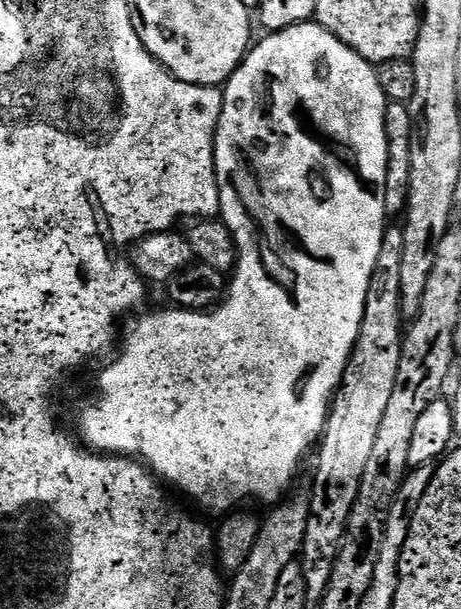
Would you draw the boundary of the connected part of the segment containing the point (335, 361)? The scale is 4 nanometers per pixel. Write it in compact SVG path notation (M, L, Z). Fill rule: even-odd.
M315 20L300 22L297 26L292 26L286 30L275 30L264 35L266 38L261 43L250 49L241 62L240 68L233 73L229 81L223 86L223 104L221 105L221 115L219 124L215 132L215 172L217 173L217 183L219 184L219 200L221 201L220 221L224 222L229 230L233 243L237 246L237 264L231 271L231 277L227 282L227 293L223 301L214 306L212 310L182 310L180 308L168 308L169 310L153 310L150 314L145 314L142 318L134 317L129 327L124 327L123 337L119 342L121 355L102 372L97 378L97 395L89 398L81 406L81 415L77 418L77 430L80 441L88 449L102 454L114 456L124 456L127 458L138 458L144 462L158 479L166 487L178 490L181 494L186 494L193 502L198 502L201 506L209 506L212 502L217 502L220 498L249 498L253 497L257 502L269 502L277 504L290 493L289 485L293 482L293 477L297 474L297 469L301 466L301 461L305 457L310 457L311 451L318 445L321 433L325 430L325 422L329 418L329 407L333 405L333 395L337 393L338 386L341 385L341 377L345 375L345 369L349 363L351 352L355 348L355 340L359 336L359 328L363 324L363 308L367 300L367 284L371 284L371 272L375 272L375 260L379 260L379 244L383 244L383 236L387 229L387 215L385 213L385 181L387 180L387 132L385 131L385 108L387 99L383 88L379 88L379 80L374 63L363 60L359 52L347 48L343 40L331 36L327 28L323 28Z

